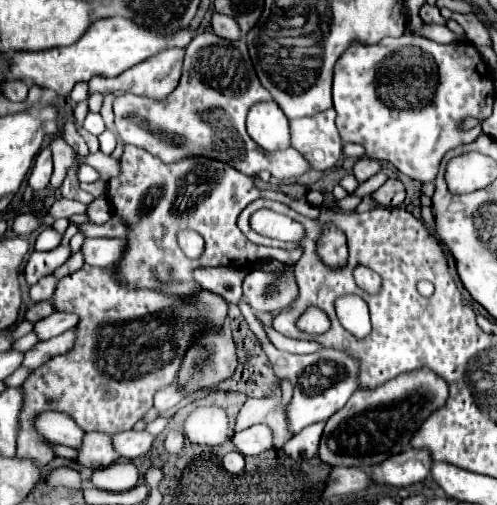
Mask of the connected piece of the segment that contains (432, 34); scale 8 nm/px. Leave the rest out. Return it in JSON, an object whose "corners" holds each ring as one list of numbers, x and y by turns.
{"corners":[[424,23,424,27,418,31,418,35,434,39,440,44,452,43,458,39,446,25,436,25,436,23]]}

